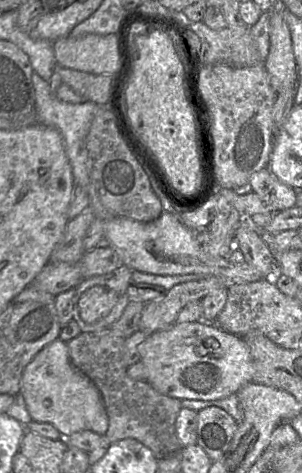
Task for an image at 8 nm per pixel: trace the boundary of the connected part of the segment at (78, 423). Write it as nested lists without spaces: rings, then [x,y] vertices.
[[[60,339],[43,347],[24,368],[20,393],[32,420],[53,425],[63,438],[84,430],[104,435],[108,429],[108,416],[99,389],[72,364],[67,343]]]

